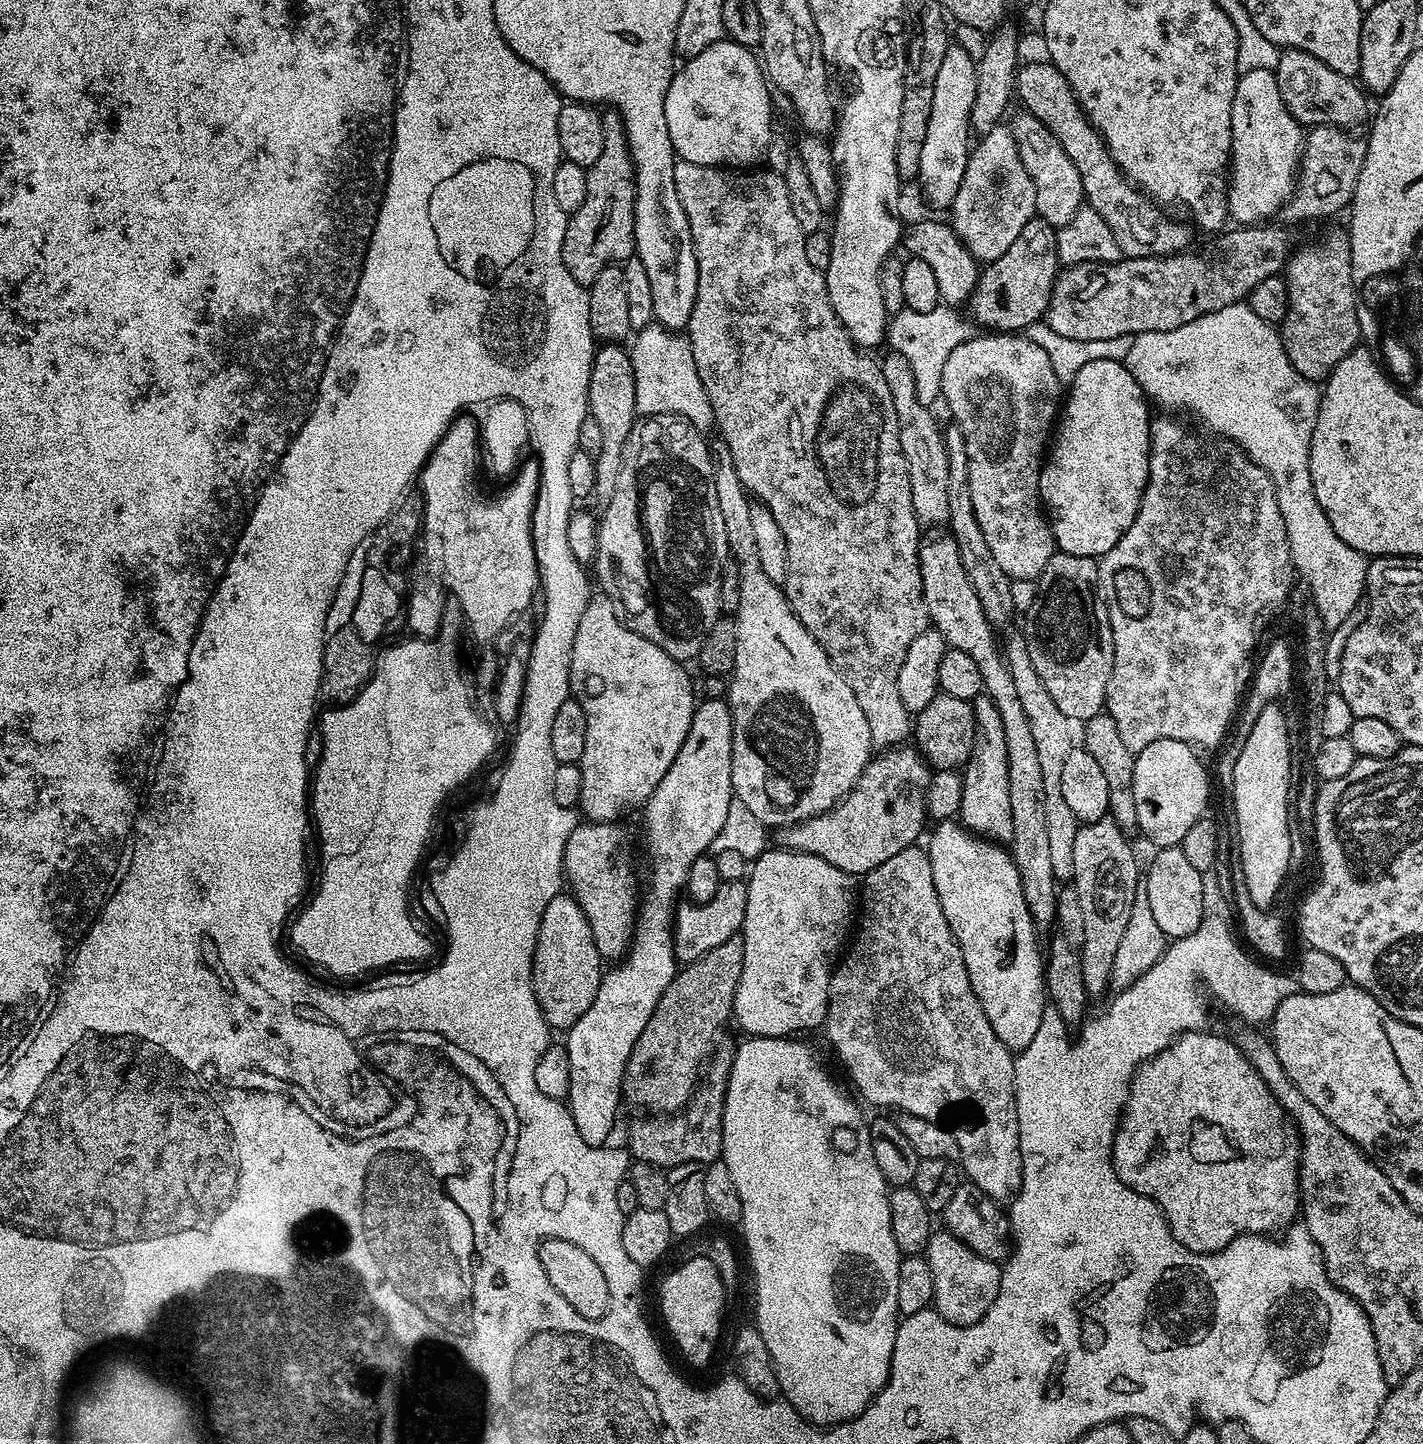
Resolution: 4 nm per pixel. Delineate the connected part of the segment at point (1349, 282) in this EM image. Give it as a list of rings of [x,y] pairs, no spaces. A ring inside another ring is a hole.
[[[1343,227],[1328,228],[1317,240],[1295,249],[1282,273],[1288,286],[1288,313],[1284,315],[1284,349],[1298,374],[1323,382],[1361,343],[1358,322],[1358,284],[1352,279],[1352,255]]]

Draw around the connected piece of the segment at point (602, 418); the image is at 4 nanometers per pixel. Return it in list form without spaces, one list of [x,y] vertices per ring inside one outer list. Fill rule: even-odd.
[[[604,342],[595,349],[588,387],[588,414],[594,418],[594,422],[598,422],[598,426],[602,426],[602,450],[598,450],[595,457],[594,496],[600,499],[601,505],[606,505],[614,494],[614,486],[618,486],[624,465],[624,447],[638,419],[634,366],[631,365],[627,347],[616,342]]]

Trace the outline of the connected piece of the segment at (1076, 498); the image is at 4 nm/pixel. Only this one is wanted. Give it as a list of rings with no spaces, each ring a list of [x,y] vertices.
[[[1119,360],[1089,362],[1083,366],[1082,370],[1078,370],[1074,374],[1072,382],[1067,385],[1066,395],[1063,397],[1062,407],[1059,409],[1058,419],[1054,425],[1054,439],[1051,441],[1050,451],[1040,469],[1040,503],[1046,509],[1046,515],[1051,523],[1052,533],[1059,551],[1066,554],[1099,558],[1105,556],[1120,541],[1122,534],[1126,534],[1126,530],[1130,530],[1130,526],[1140,509],[1142,494],[1148,485],[1148,456],[1152,452],[1153,421],[1153,417],[1148,416],[1148,408],[1150,409],[1150,404],[1145,397],[1142,386],[1138,386],[1134,374],[1130,374],[1128,367]]]

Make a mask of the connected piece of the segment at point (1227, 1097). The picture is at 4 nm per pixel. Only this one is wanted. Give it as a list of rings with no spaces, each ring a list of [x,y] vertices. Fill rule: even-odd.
[[[1201,1030],[1199,1032],[1184,1032],[1181,1036],[1177,1036],[1172,1041],[1172,1045],[1166,1050],[1162,1050],[1158,1055],[1151,1056],[1145,1064],[1141,1064],[1136,1070],[1136,1075],[1132,1077],[1132,1084],[1128,1087],[1128,1101],[1124,1107],[1123,1114],[1120,1115],[1120,1124],[1116,1128],[1116,1137],[1114,1138],[1114,1146],[1112,1147],[1112,1165],[1118,1174],[1118,1178],[1126,1186],[1130,1186],[1130,1190],[1134,1190],[1138,1194],[1142,1194],[1146,1198],[1153,1200],[1160,1211],[1164,1214],[1169,1226],[1172,1227],[1174,1238],[1183,1248],[1189,1248],[1191,1252],[1207,1252],[1209,1254],[1220,1252],[1234,1238],[1239,1236],[1247,1236],[1249,1234],[1280,1234],[1285,1231],[1297,1219],[1300,1207],[1300,1131],[1296,1128],[1296,1123],[1288,1117],[1282,1110],[1282,1106],[1278,1102],[1278,1098],[1274,1098],[1274,1094],[1270,1094],[1270,1086],[1266,1086],[1266,1082],[1258,1074],[1258,1070],[1254,1070],[1254,1066],[1250,1066],[1250,1062],[1242,1054],[1239,1043],[1227,1040],[1224,1036],[1215,1036],[1209,1030]]]

